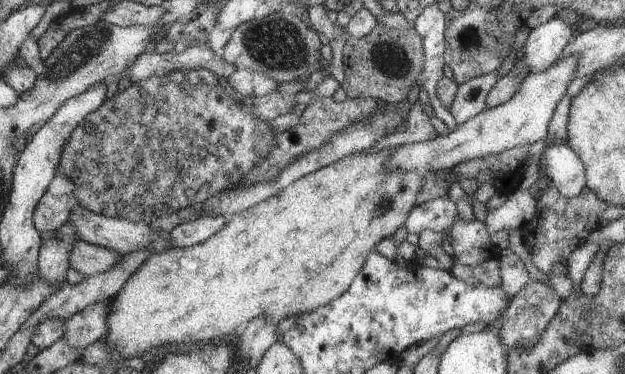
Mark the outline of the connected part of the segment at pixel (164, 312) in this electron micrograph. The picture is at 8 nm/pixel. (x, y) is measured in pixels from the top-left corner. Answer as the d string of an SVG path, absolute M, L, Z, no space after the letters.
M386 147L382 151L374 151L374 153L353 152L346 157L342 157L340 161L334 161L334 164L322 167L318 171L310 173L298 181L294 181L286 188L281 195L266 199L250 209L246 209L240 213L236 213L229 217L228 225L222 227L216 235L211 236L209 240L198 243L197 245L186 248L170 248L162 253L153 253L149 259L146 259L139 269L132 273L131 280L109 303L108 308L108 335L106 335L106 343L110 347L114 347L122 357L138 357L140 358L144 352L152 347L160 347L162 345L182 345L182 343L194 343L198 341L212 341L212 339L220 339L224 335L230 335L236 331L236 327L248 323L250 319L256 317L266 317L268 323L279 323L291 315L302 315L313 312L314 309L330 304L332 301L341 297L350 285L356 280L358 273L364 267L370 253L374 251L386 237L393 237L398 229L405 225L409 220L409 215L414 208L417 207L417 196L422 191L424 175L418 171L396 171L390 169L386 163L392 157L392 151L396 151L396 147Z

